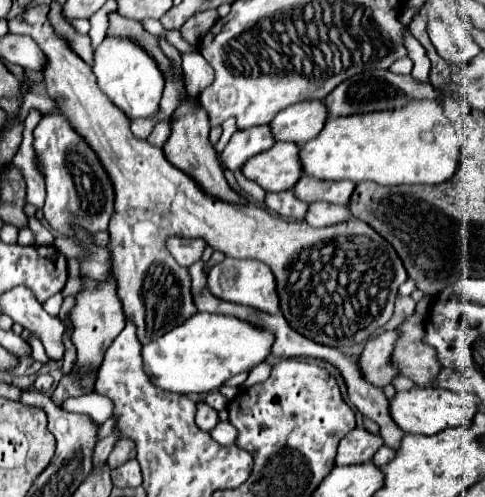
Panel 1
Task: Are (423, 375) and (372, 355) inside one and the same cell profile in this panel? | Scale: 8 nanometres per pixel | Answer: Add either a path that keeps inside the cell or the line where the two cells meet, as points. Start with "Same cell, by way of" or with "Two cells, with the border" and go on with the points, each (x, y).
Two cells, with the border (398, 329), (400, 330), (400, 338), (399, 341), (396, 341), (395, 351), (392, 353), (392, 363), (400, 370), (400, 375)

